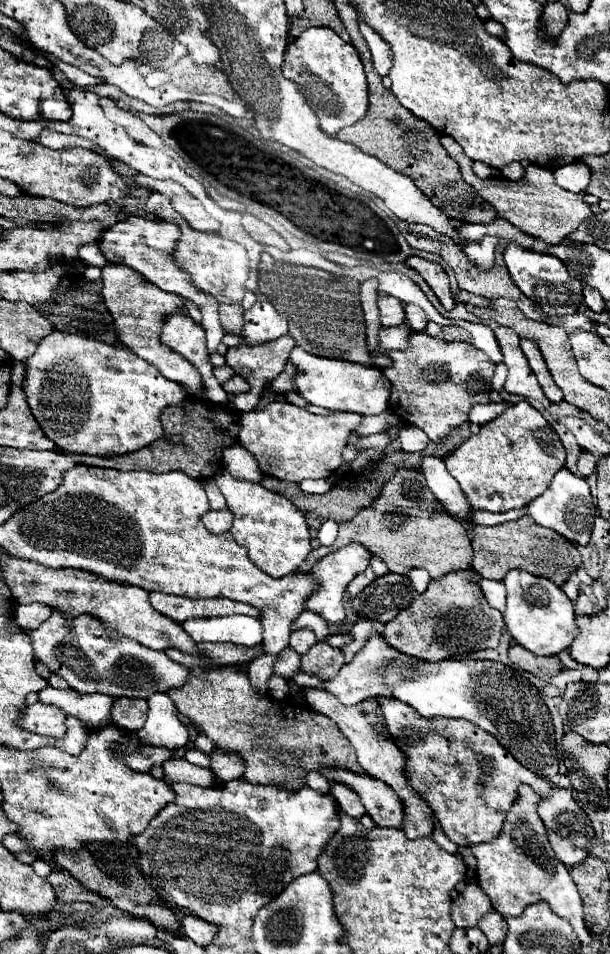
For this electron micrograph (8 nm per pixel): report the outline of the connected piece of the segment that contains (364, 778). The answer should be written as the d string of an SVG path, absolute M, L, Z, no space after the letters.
M321 768L321 774L329 782L343 782L347 788L359 794L367 814L377 826L401 828L403 824L403 804L399 796L381 780L375 780L367 774L355 774L345 768Z

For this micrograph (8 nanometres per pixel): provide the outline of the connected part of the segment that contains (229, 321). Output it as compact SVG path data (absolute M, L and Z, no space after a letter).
M221 304L219 306L221 324L229 334L241 334L243 330L243 308L241 304Z

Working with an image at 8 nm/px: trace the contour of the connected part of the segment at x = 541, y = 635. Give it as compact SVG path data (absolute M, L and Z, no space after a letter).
M511 570L503 584L507 588L507 608L503 612L503 620L517 644L539 656L555 656L571 646L577 636L575 612L571 600L559 586L547 578L527 574L525 570Z

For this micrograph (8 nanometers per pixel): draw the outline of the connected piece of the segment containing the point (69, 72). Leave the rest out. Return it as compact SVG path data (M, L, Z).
M45 54L45 56L47 56L47 58L51 58L51 64L53 64L53 66L57 66L57 68L67 76L67 80L69 80L73 86L77 86L77 88L95 86L95 84L101 84L101 82L103 82L101 78L89 76L89 74L85 74L83 70L79 70L79 68L75 68L75 66L71 66L71 64L65 64L65 62L57 60L57 58L53 58L51 54Z

